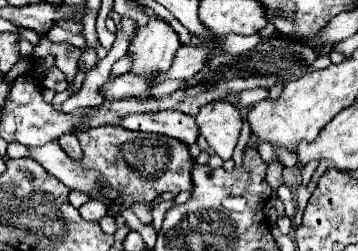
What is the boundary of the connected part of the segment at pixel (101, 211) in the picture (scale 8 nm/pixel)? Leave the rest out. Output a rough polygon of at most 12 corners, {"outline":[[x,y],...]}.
{"outline":[[102,201],[78,207],[82,219],[100,221],[108,207]]}

